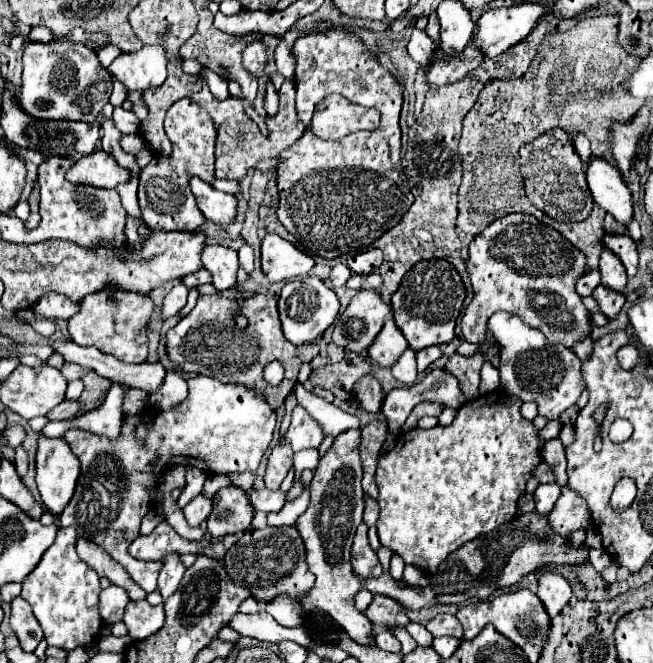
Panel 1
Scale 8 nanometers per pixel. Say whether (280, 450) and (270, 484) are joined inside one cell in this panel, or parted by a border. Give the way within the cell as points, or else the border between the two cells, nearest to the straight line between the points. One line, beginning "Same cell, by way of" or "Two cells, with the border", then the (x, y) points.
Same cell, by way of (270, 467)

